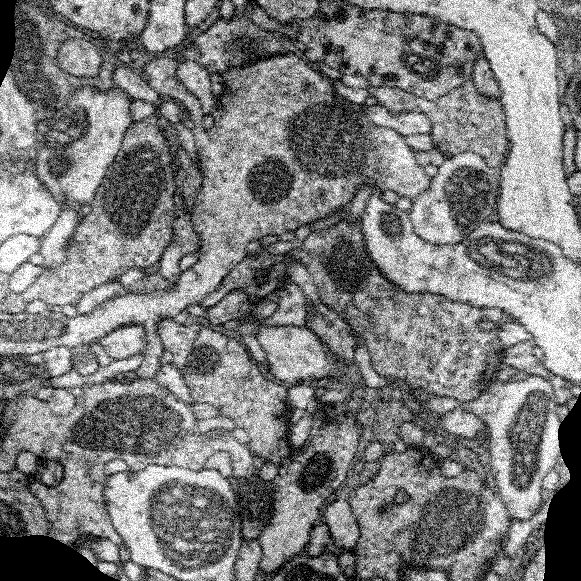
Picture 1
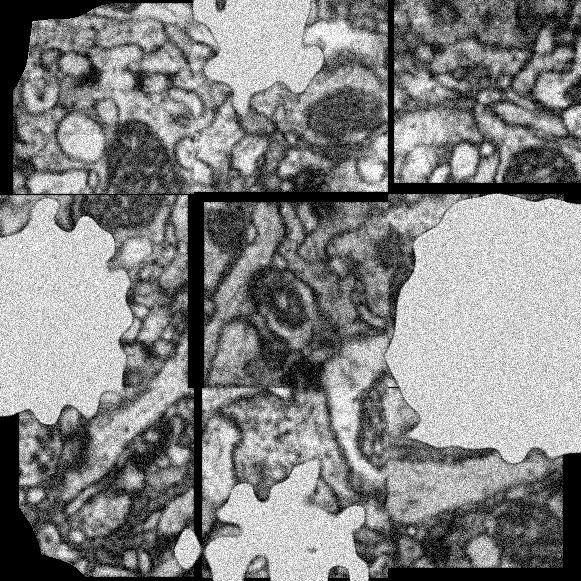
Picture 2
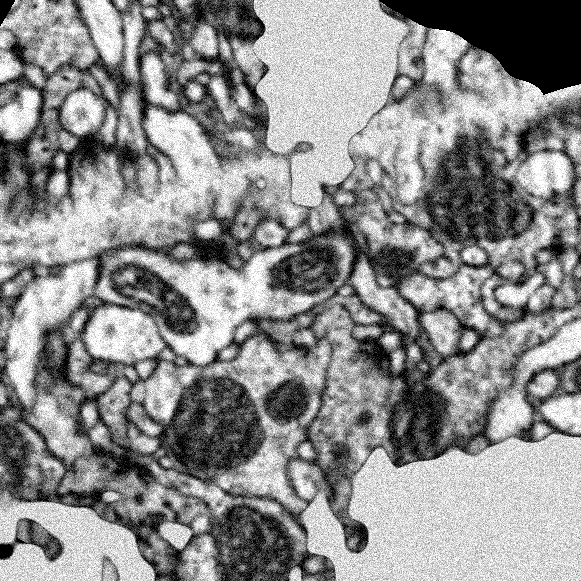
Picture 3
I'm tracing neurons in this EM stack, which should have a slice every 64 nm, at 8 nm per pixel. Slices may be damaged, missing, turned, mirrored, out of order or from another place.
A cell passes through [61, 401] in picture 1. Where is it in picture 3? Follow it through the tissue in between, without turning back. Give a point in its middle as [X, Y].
[552, 273]

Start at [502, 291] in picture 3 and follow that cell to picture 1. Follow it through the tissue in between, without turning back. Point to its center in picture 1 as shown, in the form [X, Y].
[84, 359]

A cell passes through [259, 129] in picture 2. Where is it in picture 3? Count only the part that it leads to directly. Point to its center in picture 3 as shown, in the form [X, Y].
[468, 338]

